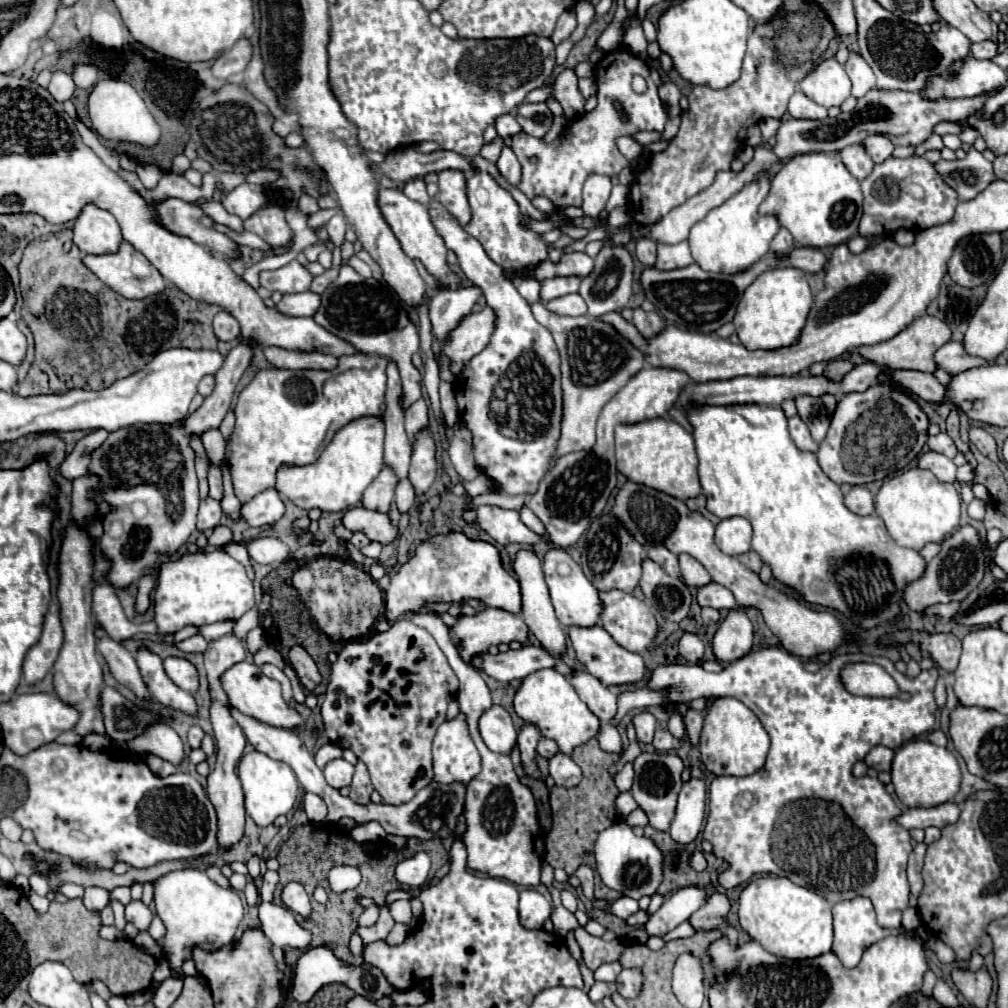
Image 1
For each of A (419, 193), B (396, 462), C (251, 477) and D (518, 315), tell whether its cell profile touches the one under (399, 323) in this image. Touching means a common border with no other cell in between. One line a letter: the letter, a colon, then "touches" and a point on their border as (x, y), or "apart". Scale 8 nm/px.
A: apart
B: touches (400, 381)
C: touches (374, 354)
D: apart

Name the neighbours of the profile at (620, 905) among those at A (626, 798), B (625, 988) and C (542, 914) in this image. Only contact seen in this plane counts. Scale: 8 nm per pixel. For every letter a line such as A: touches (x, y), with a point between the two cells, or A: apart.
A: apart
B: apart
C: apart

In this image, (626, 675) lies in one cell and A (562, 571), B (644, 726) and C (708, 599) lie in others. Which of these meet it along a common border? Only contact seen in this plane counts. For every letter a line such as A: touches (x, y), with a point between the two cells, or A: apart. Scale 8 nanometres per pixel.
A: touches (581, 626)
B: apart
C: apart

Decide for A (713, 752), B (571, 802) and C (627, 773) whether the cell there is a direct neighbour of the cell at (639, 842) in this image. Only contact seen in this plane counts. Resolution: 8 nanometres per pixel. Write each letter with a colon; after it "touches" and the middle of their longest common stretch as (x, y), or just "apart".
A: apart
B: touches (596, 839)
C: apart

